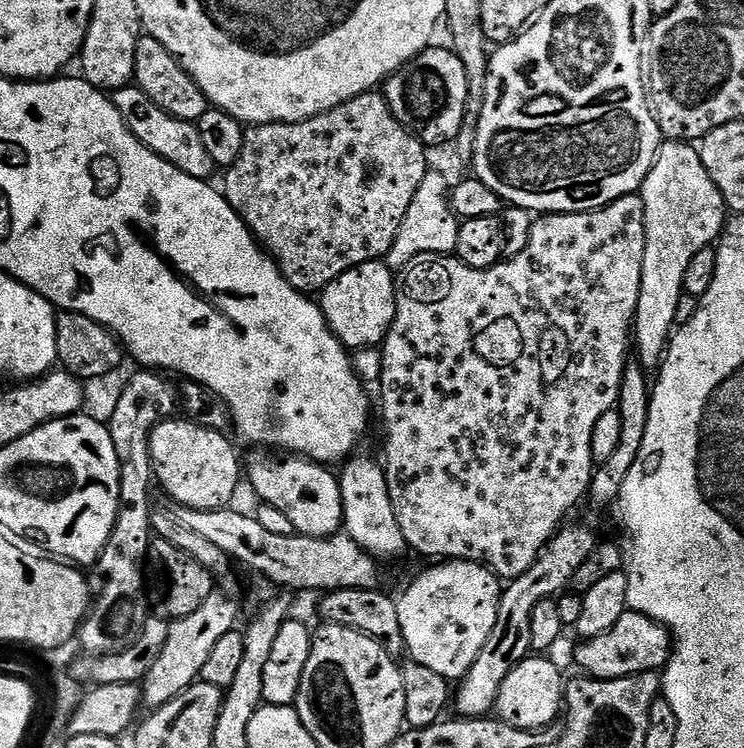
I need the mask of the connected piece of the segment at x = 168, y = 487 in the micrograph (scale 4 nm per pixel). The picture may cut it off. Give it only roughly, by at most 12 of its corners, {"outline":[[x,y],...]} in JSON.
{"outline":[[187,418],[152,431],[155,479],[180,508],[229,507],[242,460]]}

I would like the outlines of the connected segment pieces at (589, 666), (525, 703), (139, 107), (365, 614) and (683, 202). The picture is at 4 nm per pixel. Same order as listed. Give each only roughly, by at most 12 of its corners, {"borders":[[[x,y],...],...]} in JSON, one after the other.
{"borders":[[[624,612],[576,648],[594,680],[663,669],[670,632]],[[529,655],[506,674],[494,712],[534,732],[557,723],[566,680]],[[141,88],[115,89],[134,138],[190,178],[217,175],[193,121]],[[329,592],[320,620],[374,638],[400,665],[405,725],[428,728],[450,708],[450,681],[409,656],[393,597]],[[687,141],[661,143],[638,194],[646,254],[634,356],[668,351],[686,267],[728,207]]]}

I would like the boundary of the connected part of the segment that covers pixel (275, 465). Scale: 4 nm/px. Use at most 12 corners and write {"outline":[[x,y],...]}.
{"outline":[[256,450],[246,479],[297,534],[343,529],[331,467]]}

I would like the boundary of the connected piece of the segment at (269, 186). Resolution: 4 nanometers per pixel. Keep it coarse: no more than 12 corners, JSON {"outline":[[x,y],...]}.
{"outline":[[373,90],[249,127],[222,191],[316,294],[430,170]]}

